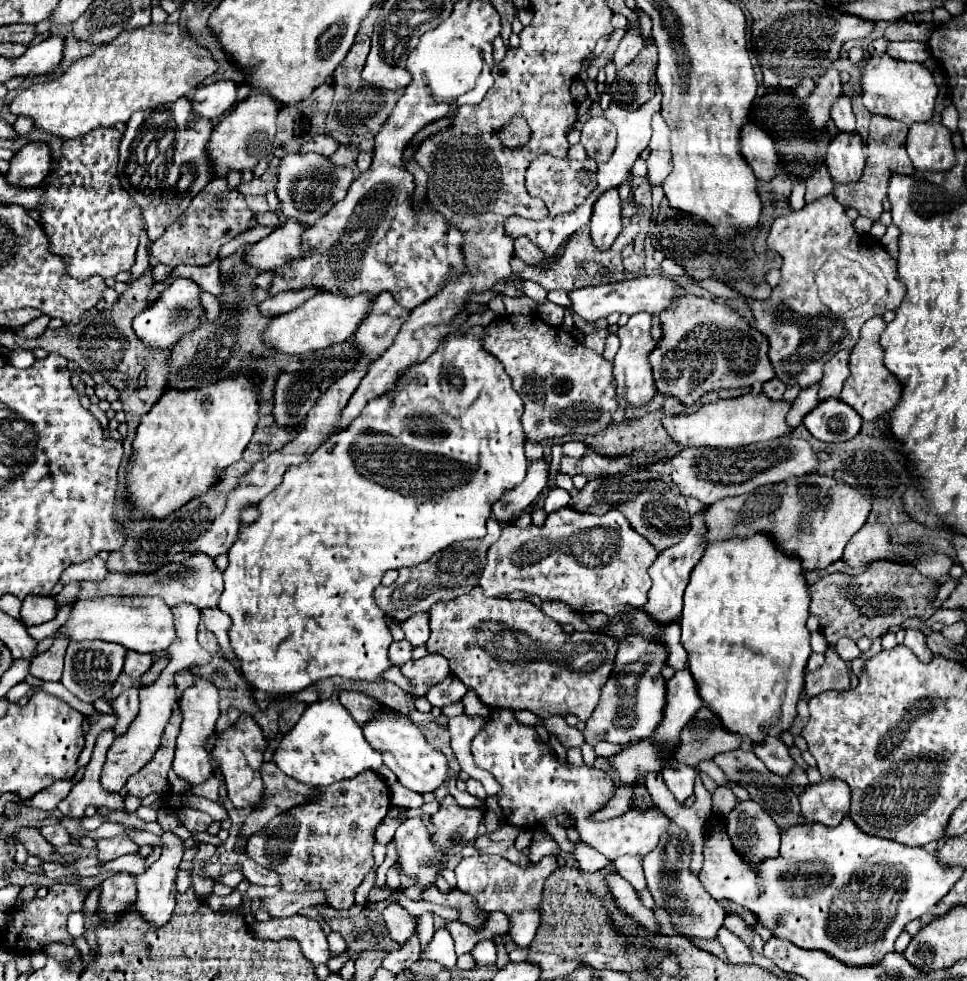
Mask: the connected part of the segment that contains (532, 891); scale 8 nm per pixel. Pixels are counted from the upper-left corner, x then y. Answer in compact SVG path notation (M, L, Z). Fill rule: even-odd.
M480 854L480 856L472 856L472 858L464 858L458 866L456 866L456 878L458 878L458 888L466 894L470 894L476 904L478 910L482 914L490 914L494 910L504 912L510 918L510 930L508 934L512 936L512 940L522 946L522 948L530 948L536 930L540 926L542 920L542 888L544 888L544 880L558 868L558 862L554 856L544 856L540 862L536 864L528 864L526 868L508 862L502 856L492 856L492 854Z

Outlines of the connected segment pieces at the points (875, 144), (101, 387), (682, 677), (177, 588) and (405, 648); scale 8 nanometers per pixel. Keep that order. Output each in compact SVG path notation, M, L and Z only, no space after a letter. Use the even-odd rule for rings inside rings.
M872 116L872 122L869 125L869 136L867 140L866 168L864 168L864 176L856 182L856 184L834 184L834 196L846 206L846 208L856 208L860 212L860 216L866 216L870 220L878 220L882 214L882 200L888 194L888 182L894 174L904 174L904 176L912 176L914 174L914 166L906 154L906 134L908 134L908 126L900 124L896 120L888 120L888 118L880 118L880 116Z
M108 382L94 386L94 390L96 390L96 396L98 396L100 400L114 402L114 400L118 400L118 398L120 398L120 392L116 392L116 388L112 388Z
M688 670L676 672L676 676L668 680L668 708L664 712L664 720L654 732L660 748L664 748L664 756L672 752L672 744L676 742L680 728L688 724L688 720L698 712L700 706L702 700L696 692L696 682L692 680L692 674Z
M196 554L192 558L186 558L178 564L168 564L162 566L156 576L124 576L124 574L108 574L100 582L76 582L76 584L66 584L62 592L56 596L56 606L62 608L64 604L70 604L72 600L80 598L92 598L92 596L158 596L162 598L170 608L176 604L194 604L196 608L214 608L218 606L220 592L224 590L224 580L222 572L216 568L214 560L206 554Z
M406 640L400 642L392 642L390 650L388 650L388 658L394 666L402 666L412 658L412 646L408 646Z

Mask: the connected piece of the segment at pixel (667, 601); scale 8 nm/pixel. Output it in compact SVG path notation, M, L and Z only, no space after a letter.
M704 512L696 514L692 518L692 528L688 532L688 536L684 536L682 542L674 544L672 548L666 548L664 552L658 554L656 562L650 566L650 578L652 578L652 588L648 592L648 602L646 606L642 608L656 624L660 626L666 626L666 624L672 624L672 622L680 622L680 616L682 616L682 594L688 586L688 580L690 580L690 572L694 570L694 566L700 562L702 554L704 554L704 544L700 544L696 540L696 524L700 524L700 516Z

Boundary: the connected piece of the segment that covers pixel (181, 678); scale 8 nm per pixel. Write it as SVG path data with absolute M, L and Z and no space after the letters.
M180 670L180 672L176 672L176 676L174 676L174 684L176 684L178 692L184 692L192 682L194 682L194 674L192 674L190 670Z

